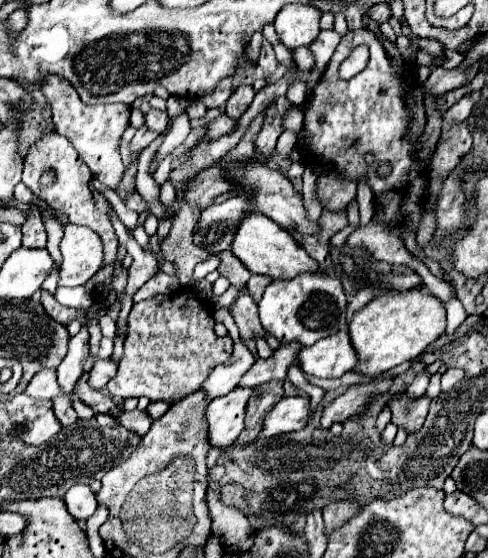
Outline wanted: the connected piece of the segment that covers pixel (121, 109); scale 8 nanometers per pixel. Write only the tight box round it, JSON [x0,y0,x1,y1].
[42,74,130,190]

